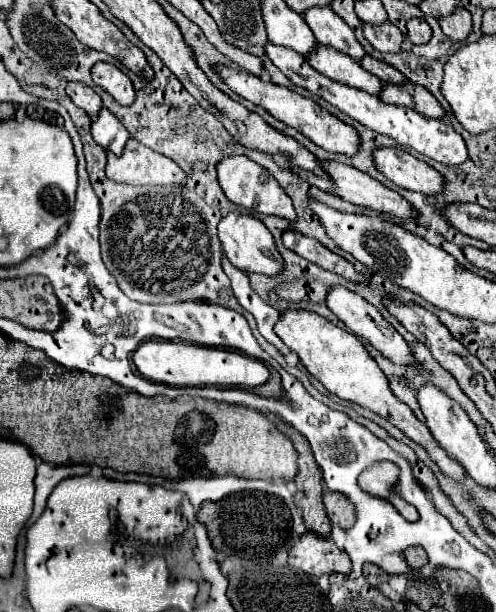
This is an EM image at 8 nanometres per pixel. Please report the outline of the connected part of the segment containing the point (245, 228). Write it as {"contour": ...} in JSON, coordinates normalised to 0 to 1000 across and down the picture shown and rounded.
{"contour":[[[462,346],[442,363],[442,389],[446,389],[446,399],[450,399],[454,418],[482,441],[494,441],[494,444],[526,444],[526,448],[538,448],[538,451],[554,451],[554,448],[567,444],[571,422],[567,422],[567,415],[554,405],[550,386],[530,369],[530,363],[518,359],[514,353],[502,353],[502,350],[494,353],[486,346]]]}

